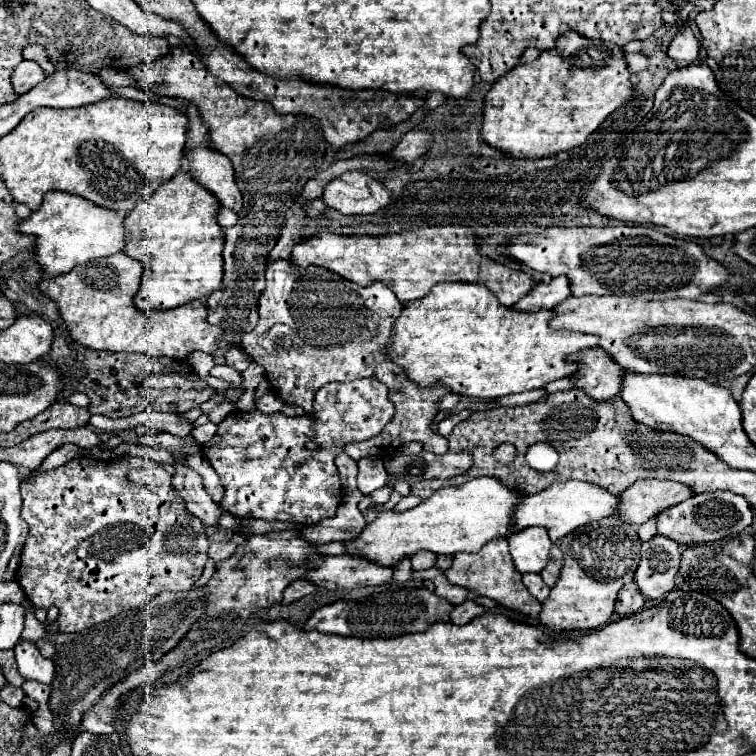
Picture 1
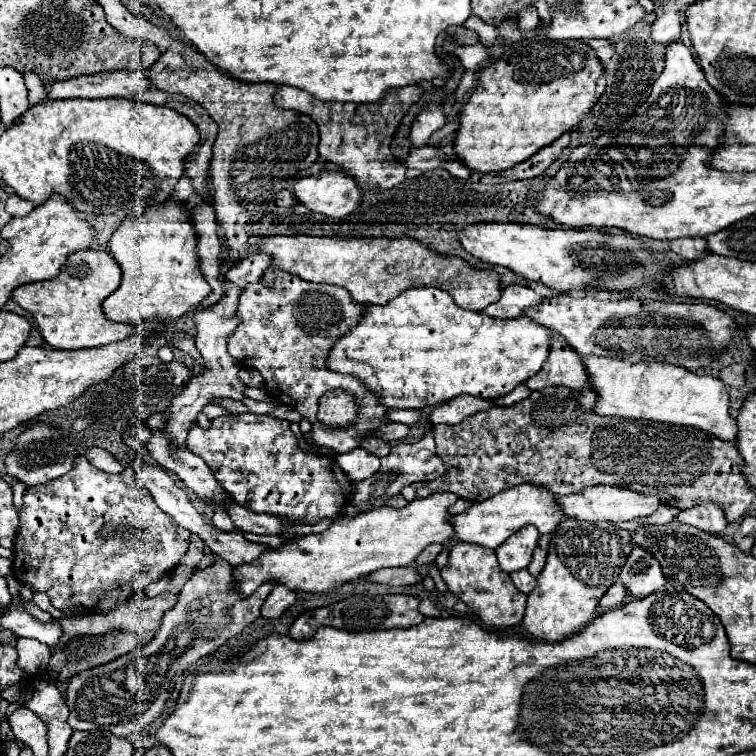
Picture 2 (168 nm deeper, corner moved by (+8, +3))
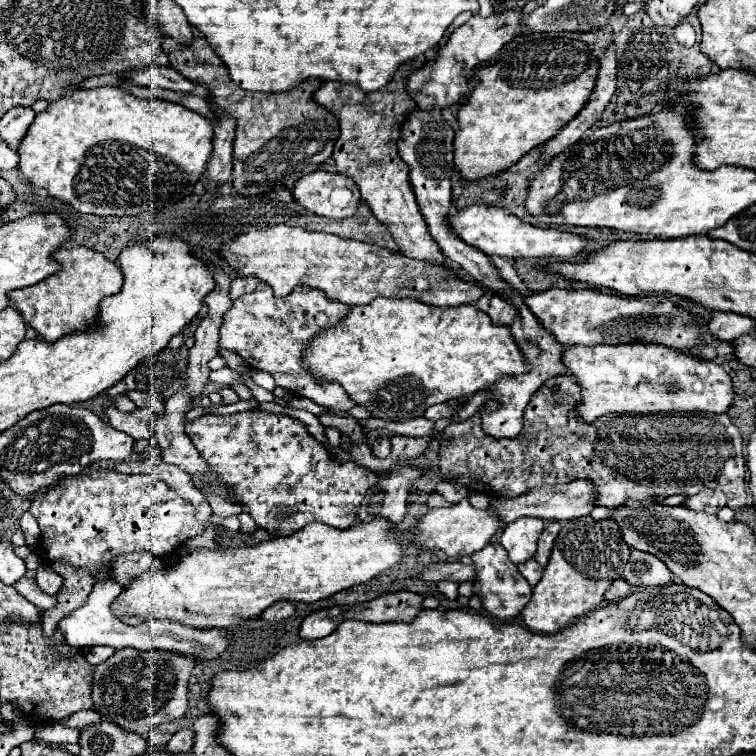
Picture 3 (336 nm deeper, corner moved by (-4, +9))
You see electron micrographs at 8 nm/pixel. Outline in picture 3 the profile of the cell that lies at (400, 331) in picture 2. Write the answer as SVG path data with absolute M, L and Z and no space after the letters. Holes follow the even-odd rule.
M376 298L366 306L350 306L342 322L320 330L310 338L302 354L302 366L316 378L316 382L338 382L348 392L350 400L366 408L372 418L394 422L424 416L434 404L468 398L474 392L492 386L496 378L516 376L528 370L510 330L494 326L486 312L468 304L440 310L408 298Z

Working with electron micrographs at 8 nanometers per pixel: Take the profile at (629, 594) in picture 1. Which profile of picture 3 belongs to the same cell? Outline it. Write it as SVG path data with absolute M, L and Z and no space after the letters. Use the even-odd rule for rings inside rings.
M616 580L616 582L612 582L612 586L606 590L604 598L606 598L608 602L618 602L620 598L626 598L628 594L630 594L630 586L628 586L628 582L624 582L624 580Z

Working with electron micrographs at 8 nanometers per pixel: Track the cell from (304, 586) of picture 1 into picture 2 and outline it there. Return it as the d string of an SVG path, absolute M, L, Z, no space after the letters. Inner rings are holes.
M276 584L262 606L262 616L264 618L278 618L288 606L292 606L294 600L296 600L296 592L292 592L284 584Z

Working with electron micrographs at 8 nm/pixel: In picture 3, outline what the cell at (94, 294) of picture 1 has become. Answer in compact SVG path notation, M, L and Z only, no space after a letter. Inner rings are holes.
M76 246L70 250L58 248L56 252L52 252L52 258L56 258L56 262L60 264L60 270L56 274L30 288L14 290L12 294L8 294L10 306L20 310L24 322L48 342L56 342L60 336L72 330L84 330L96 320L100 300L104 296L120 292L122 288L120 268L94 250L86 250L84 246Z

